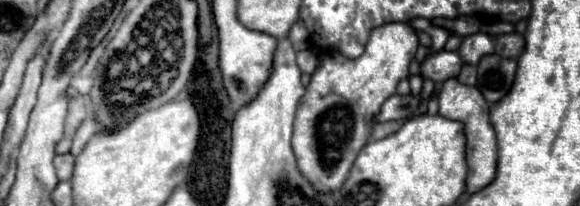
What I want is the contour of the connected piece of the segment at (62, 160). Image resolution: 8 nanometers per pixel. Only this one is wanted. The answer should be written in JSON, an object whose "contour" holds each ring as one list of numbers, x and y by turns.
{"contour":[[68,153,68,155,56,155,54,159,54,167,56,167,56,173,58,173,58,179,60,181,66,181,72,177,72,169,74,169,74,157]]}

